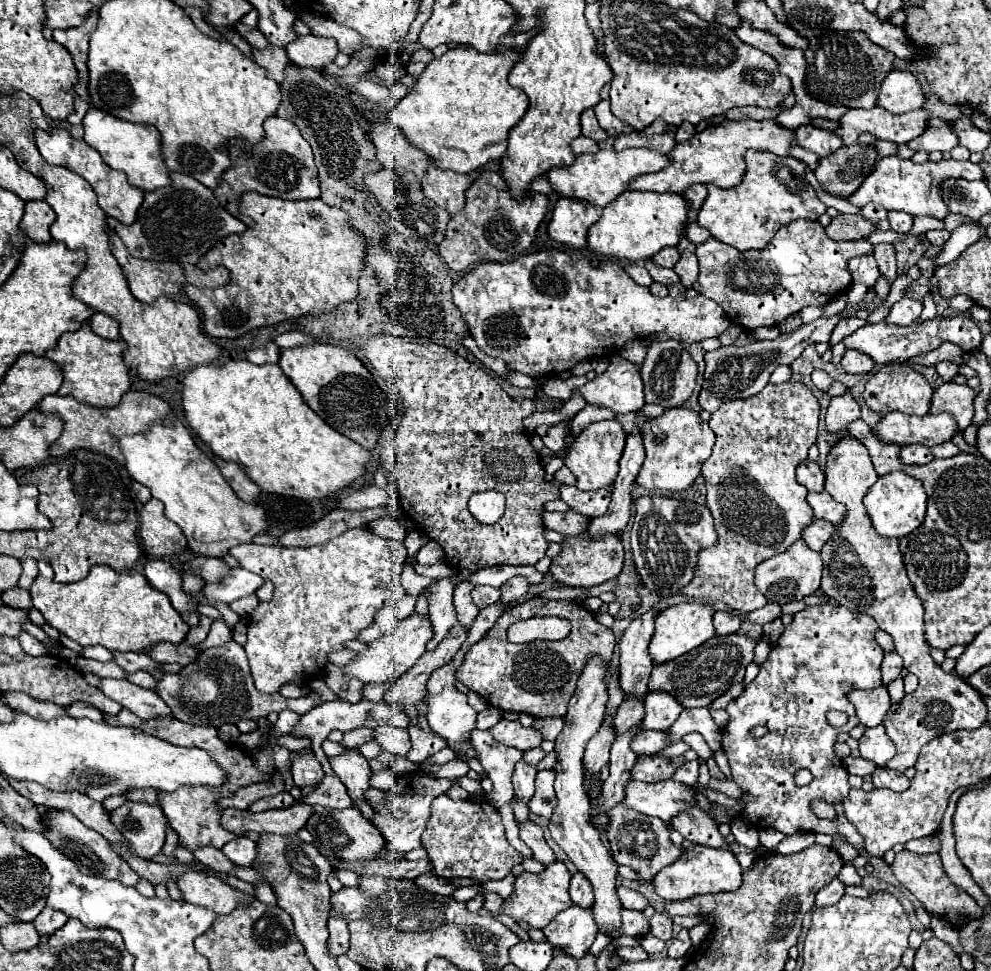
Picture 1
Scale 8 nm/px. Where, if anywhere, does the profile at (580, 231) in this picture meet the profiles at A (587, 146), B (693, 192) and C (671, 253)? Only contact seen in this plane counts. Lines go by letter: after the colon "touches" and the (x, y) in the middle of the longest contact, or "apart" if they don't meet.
A: apart
B: apart
C: apart

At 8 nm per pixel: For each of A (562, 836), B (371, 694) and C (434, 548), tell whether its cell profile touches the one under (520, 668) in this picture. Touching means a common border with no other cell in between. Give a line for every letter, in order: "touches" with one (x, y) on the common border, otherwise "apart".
A: touches (578, 678)
B: apart
C: apart

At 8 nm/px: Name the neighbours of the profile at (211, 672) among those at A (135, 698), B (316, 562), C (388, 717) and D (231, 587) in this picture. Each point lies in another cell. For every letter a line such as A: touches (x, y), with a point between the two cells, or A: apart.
A: touches (165, 703)
B: touches (252, 676)
C: touches (311, 708)
D: apart

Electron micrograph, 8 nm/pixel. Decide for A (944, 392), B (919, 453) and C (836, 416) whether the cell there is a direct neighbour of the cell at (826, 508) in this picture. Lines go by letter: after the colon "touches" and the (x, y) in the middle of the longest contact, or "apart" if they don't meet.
A: apart
B: apart
C: apart

